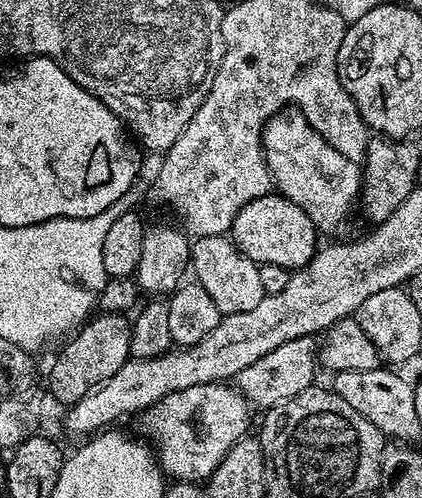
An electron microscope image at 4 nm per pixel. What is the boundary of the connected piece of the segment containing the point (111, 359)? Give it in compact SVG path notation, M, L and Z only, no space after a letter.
M100 312L89 317L63 343L65 346L61 348L60 355L52 362L52 371L48 374L48 390L53 400L61 402L64 408L73 406L98 389L103 382L110 380L110 376L114 376L114 372L118 372L118 368L122 368L122 364L126 364L132 357L131 335L132 323L123 313Z

